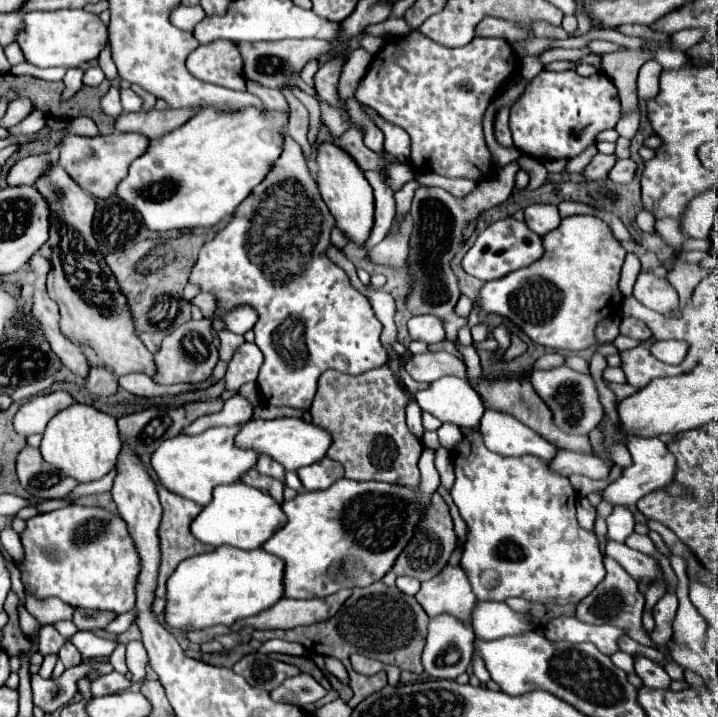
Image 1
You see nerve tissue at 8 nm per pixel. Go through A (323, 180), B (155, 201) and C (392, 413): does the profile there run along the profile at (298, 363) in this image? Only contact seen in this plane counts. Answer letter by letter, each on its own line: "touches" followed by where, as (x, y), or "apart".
A: touches (323, 200)
B: touches (261, 182)
C: touches (342, 372)

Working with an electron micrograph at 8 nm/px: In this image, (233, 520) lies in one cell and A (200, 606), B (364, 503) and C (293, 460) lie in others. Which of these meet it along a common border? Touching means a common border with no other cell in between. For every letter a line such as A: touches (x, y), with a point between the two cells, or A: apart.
A: touches (238, 547)
B: touches (280, 527)
C: apart

